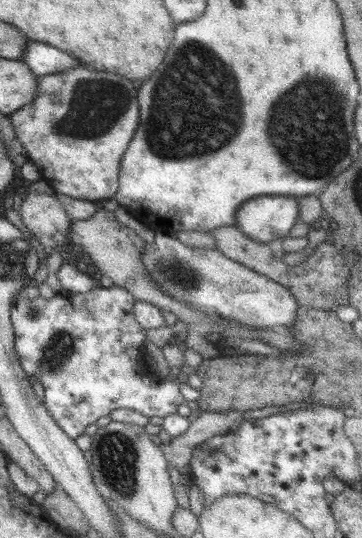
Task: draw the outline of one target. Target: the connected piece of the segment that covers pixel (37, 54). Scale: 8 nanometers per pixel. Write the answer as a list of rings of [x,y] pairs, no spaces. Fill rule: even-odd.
[[[32,40],[21,55],[21,60],[30,68],[32,73],[41,76],[59,72],[71,67],[84,66],[78,59],[65,51],[50,45]]]

